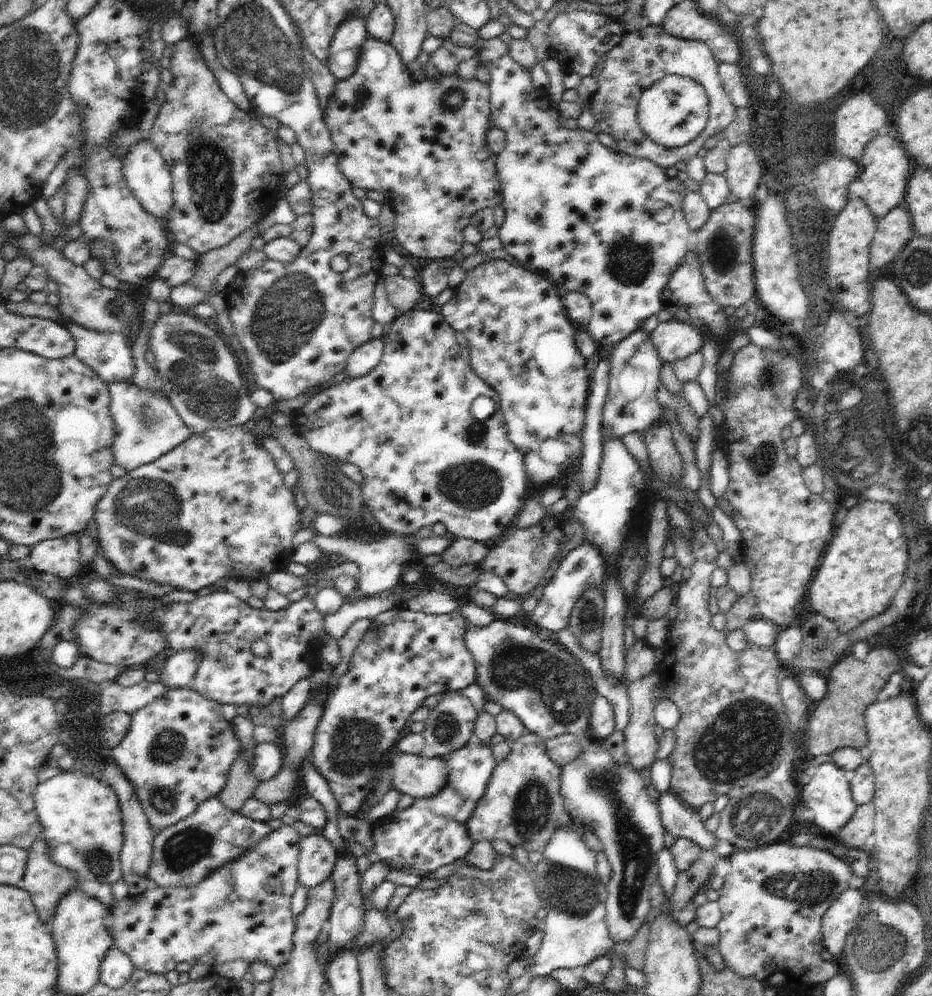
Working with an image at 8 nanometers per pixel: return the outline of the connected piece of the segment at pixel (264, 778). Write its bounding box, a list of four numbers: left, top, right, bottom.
[251,742,283,784]

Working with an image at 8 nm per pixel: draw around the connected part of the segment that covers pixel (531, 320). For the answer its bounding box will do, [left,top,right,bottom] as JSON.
[437,260,589,488]

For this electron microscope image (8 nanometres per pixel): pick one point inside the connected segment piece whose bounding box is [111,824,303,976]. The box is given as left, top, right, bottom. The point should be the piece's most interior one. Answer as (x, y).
(242, 911)

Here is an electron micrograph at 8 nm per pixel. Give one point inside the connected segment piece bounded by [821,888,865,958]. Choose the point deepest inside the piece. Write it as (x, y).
(841, 916)

